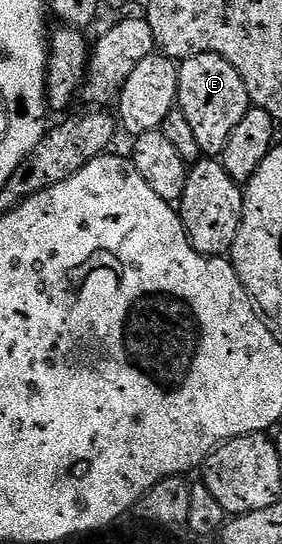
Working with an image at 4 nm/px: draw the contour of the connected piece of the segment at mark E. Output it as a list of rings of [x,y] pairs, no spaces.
[[[198,54],[184,58],[179,67],[179,100],[177,106],[182,110],[185,120],[193,130],[197,144],[207,156],[223,153],[234,129],[241,124],[247,111],[252,108],[251,97],[233,64],[216,54]]]

